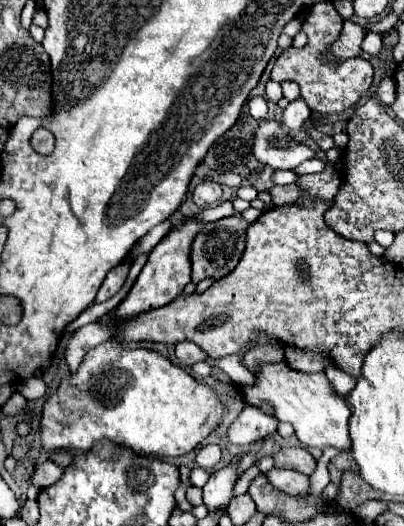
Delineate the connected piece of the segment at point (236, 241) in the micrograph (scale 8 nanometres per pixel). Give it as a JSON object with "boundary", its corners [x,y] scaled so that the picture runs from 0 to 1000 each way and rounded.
{"boundary":[[[589,407],[589,411],[569,411],[569,414],[550,414],[535,422],[515,422],[505,430],[505,437],[485,449],[480,464],[475,464],[475,536],[490,540],[510,529],[530,529],[530,532],[550,532],[554,525],[564,525],[589,494],[599,490],[604,479],[604,464],[609,464],[609,430],[614,422]]]}

